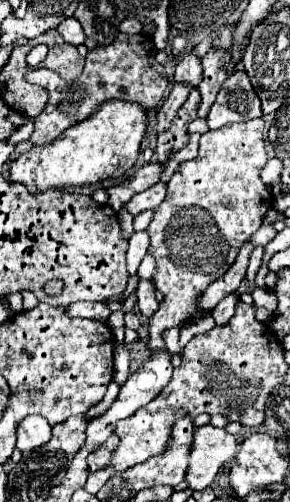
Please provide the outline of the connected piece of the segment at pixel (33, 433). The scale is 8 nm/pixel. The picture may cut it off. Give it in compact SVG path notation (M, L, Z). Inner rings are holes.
M30 415L18 425L18 441L16 447L20 451L32 451L42 447L52 437L52 427L42 415Z

